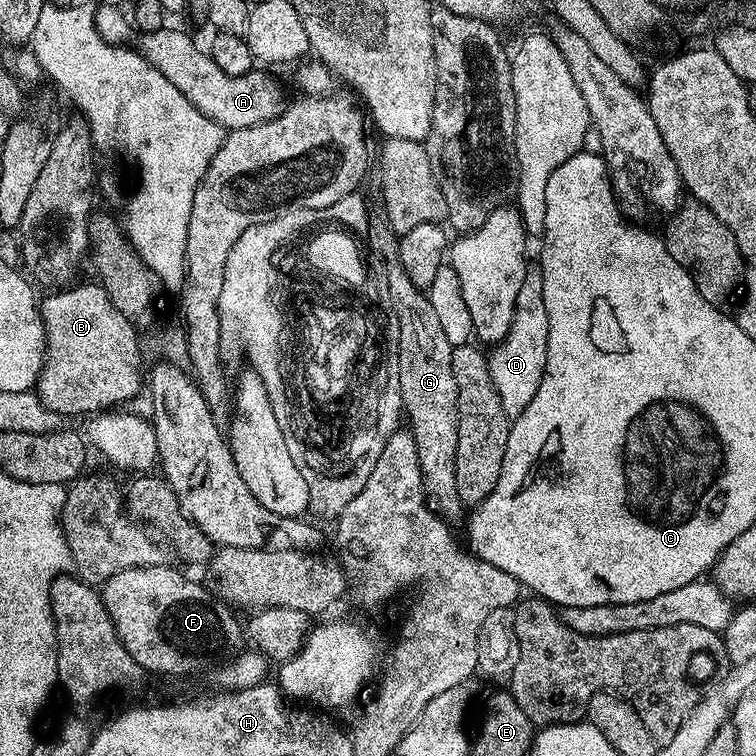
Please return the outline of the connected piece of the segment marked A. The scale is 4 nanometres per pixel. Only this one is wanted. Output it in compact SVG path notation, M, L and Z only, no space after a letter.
M171 26L143 33L139 39L138 51L150 62L150 66L157 68L167 80L174 82L174 86L178 86L178 90L182 90L182 94L186 94L188 101L198 111L206 114L206 118L210 118L221 128L231 130L233 128L258 126L262 122L270 122L284 113L286 99L284 100L284 92L280 89L280 84L274 77L267 76L266 73L259 72L259 70L253 70L241 76L226 74L226 70L222 70L218 66L218 62L214 62L203 47L196 48L195 42L186 33L179 32L178 29L171 28Z

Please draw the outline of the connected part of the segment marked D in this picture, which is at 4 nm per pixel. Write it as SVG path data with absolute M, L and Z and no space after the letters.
M530 266L526 270L526 278L522 278L522 290L518 290L518 298L506 338L495 345L487 357L494 389L497 390L502 408L509 418L522 414L522 410L530 406L530 398L538 394L538 386L546 370L547 341L548 319L546 302L542 298L542 274L539 267Z

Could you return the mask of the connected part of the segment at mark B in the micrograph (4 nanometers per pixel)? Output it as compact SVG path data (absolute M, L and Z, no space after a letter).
M99 282L93 284L80 284L77 288L72 288L69 292L64 290L52 290L48 297L39 301L41 322L44 324L44 365L40 371L40 379L37 380L35 393L39 396L42 406L50 410L55 416L67 418L67 416L84 416L89 414L99 414L105 410L113 409L115 406L124 406L129 402L135 401L141 395L140 392L140 341L141 337L136 332L130 321L126 320L125 315L120 314L115 309L114 303L107 296L107 291Z

